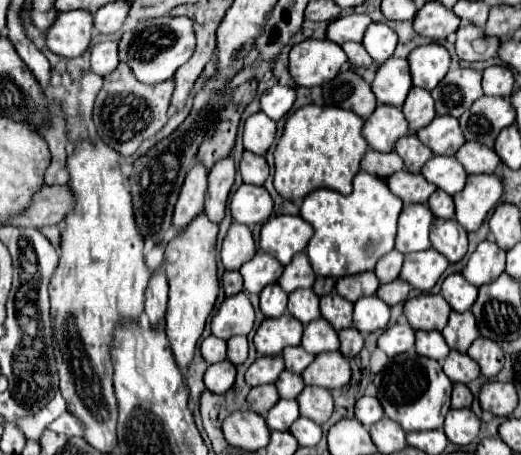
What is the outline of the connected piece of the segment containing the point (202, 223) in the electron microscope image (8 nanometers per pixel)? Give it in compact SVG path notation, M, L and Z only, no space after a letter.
M199 213L189 227L175 233L165 245L165 273L169 281L169 305L167 305L167 339L175 361L185 369L195 353L197 339L201 337L207 317L215 307L219 295L219 279L215 265L215 239L219 225L209 221L205 213Z

